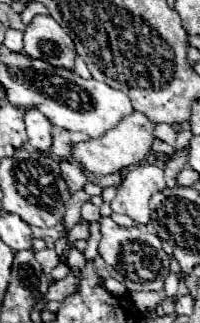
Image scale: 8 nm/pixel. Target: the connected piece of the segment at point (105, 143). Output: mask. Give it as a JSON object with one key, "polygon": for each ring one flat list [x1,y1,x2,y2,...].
{"polygon":[[133,111,131,115,123,117,111,131,107,131,99,139,75,143,71,147,71,159,77,161,83,167,83,171,97,175,97,177,111,175,115,171,123,171,147,157,147,153,151,151,151,143,153,143,151,131,153,131,153,123,143,113]]}

